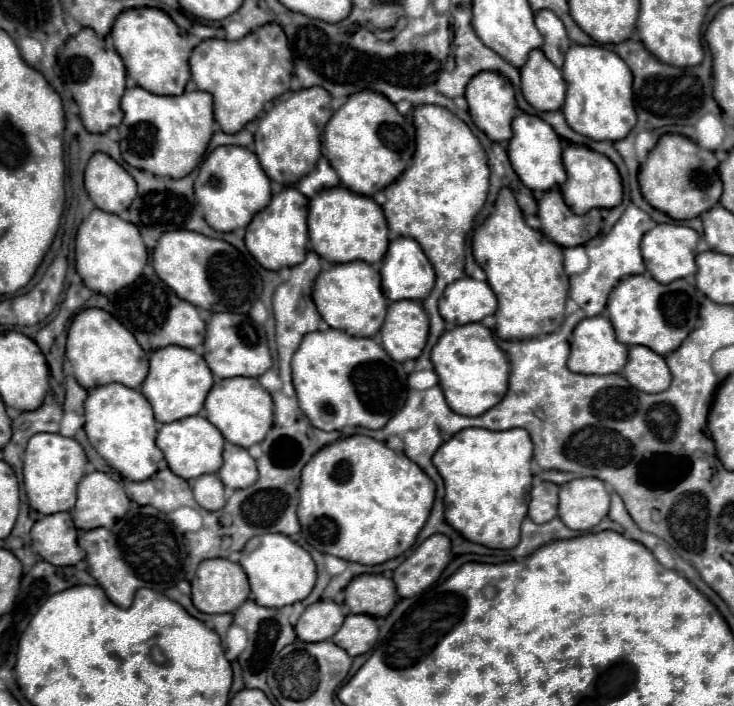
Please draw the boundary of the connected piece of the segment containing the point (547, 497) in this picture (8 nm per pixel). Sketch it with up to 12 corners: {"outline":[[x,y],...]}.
{"outline":[[538,482],[530,492],[528,516],[536,524],[558,512],[558,486]]}

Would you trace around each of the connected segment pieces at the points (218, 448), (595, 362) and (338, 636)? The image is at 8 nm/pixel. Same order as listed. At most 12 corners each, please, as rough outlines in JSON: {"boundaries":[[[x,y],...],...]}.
{"boundaries":[[[204,416],[164,424],[156,444],[184,480],[222,466],[224,436]],[[606,316],[582,320],[572,332],[568,368],[616,374],[628,346]],[[348,614],[332,642],[350,656],[368,652],[378,638],[372,616]]]}

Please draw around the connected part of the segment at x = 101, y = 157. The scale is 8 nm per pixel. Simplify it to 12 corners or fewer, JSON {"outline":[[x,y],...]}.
{"outline":[[96,152],[84,172],[92,202],[112,214],[136,196],[134,178]]}

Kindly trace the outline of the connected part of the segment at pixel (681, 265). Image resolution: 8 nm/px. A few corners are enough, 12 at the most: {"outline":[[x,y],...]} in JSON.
{"outline":[[658,224],[642,238],[662,284],[696,274],[698,232]]}

